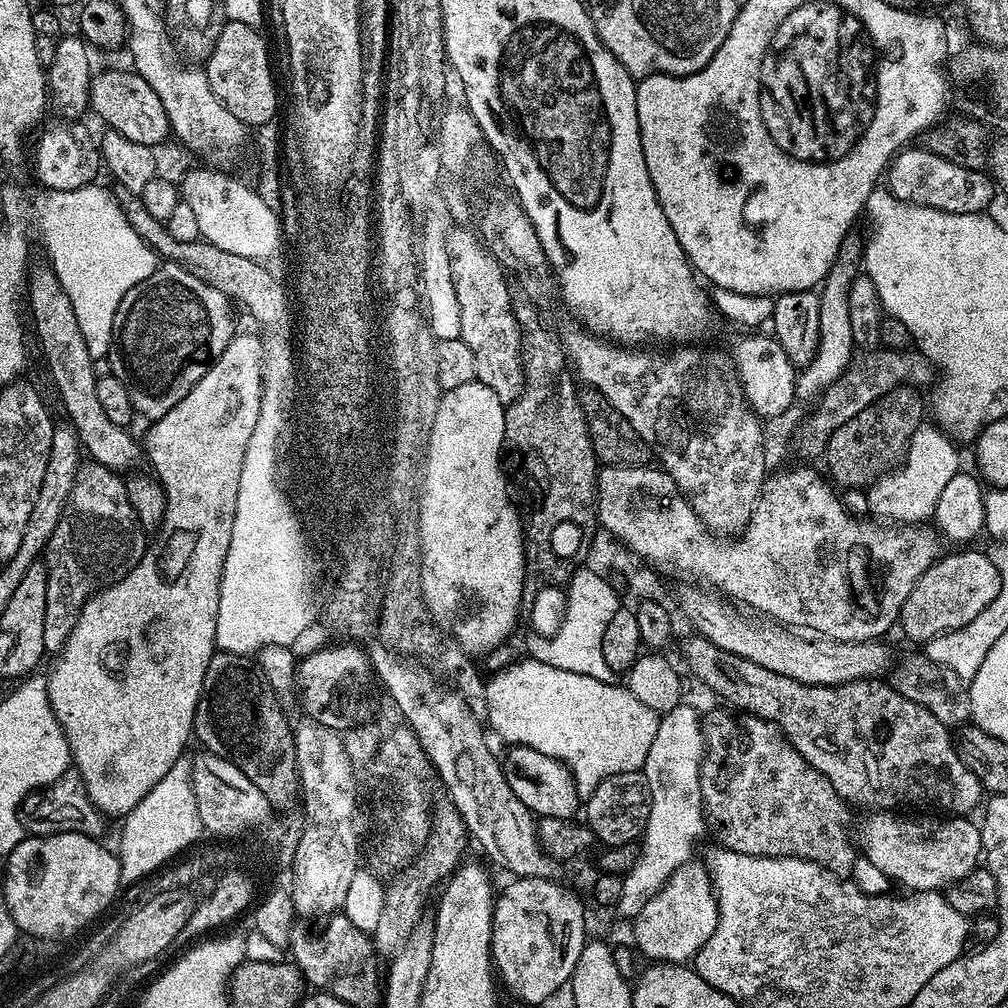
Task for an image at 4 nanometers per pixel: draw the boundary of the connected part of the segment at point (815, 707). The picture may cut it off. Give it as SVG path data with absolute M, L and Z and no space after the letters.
M699 634L693 635L694 638L689 642L688 645L684 648L684 660L688 663L688 668L693 672L694 675L697 676L698 679L701 680L702 683L705 684L706 687L709 688L710 691L713 692L716 696L721 696L723 703L725 705L731 706L736 710L743 710L747 715L757 716L758 718L762 718L763 720L769 720L770 722L774 722L778 727L784 731L784 737L794 746L794 750L798 750L798 754L802 754L802 758L806 758L806 762L810 762L810 766L814 766L814 770L818 770L818 774L822 774L826 779L830 782L830 786L834 786L834 790L838 790L838 794L840 797L846 801L849 805L855 806L857 804L860 808L876 808L872 810L900 810L896 808L929 808L932 812L944 812L940 814L947 814L952 818L964 818L969 814L968 812L972 812L981 807L982 804L982 796L980 800L980 795L982 795L982 789L980 787L980 780L977 778L975 774L971 772L969 768L962 762L962 758L960 757L960 750L957 744L957 741L954 739L953 733L944 725L942 722L938 722L938 718L934 718L934 714L930 714L930 710L926 710L922 706L918 706L918 702L910 702L910 698L906 698L902 694L898 694L898 690L893 688L891 683L885 682L883 679L877 678L875 680L855 680L854 682L850 682L849 684L807 684L806 682L794 682L794 678L786 678L782 674L774 674L774 670L766 670L762 666L758 666L754 662L750 662L746 658L738 658L734 654L730 654L729 652L723 652L721 648L718 646L714 646L714 642L710 642L704 636Z

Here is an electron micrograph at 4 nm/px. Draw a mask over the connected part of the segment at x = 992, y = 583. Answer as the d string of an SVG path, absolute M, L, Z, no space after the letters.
M952 551L956 552L933 560L914 582L914 590L910 590L910 598L906 598L902 606L898 624L912 640L927 642L943 632L958 630L966 626L966 622L974 622L974 618L998 598L1000 575L995 559L984 552Z

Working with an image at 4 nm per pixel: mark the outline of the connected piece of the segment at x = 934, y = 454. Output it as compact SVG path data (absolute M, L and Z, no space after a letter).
M931 422L920 424L918 430L914 430L914 438L910 438L908 455L903 463L880 477L867 489L871 515L877 521L891 522L896 526L920 526L931 521L933 516L928 512L928 500L932 500L932 468L944 468L944 452L953 452L955 449L957 445L954 440L951 440L942 429L935 428Z

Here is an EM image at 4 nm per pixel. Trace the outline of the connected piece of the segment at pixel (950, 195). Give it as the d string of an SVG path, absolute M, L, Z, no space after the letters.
M909 146L897 152L886 169L886 187L894 198L950 214L974 212L983 209L983 204L991 202L994 184L983 171L956 165L954 161L940 157L927 147L916 147Z

